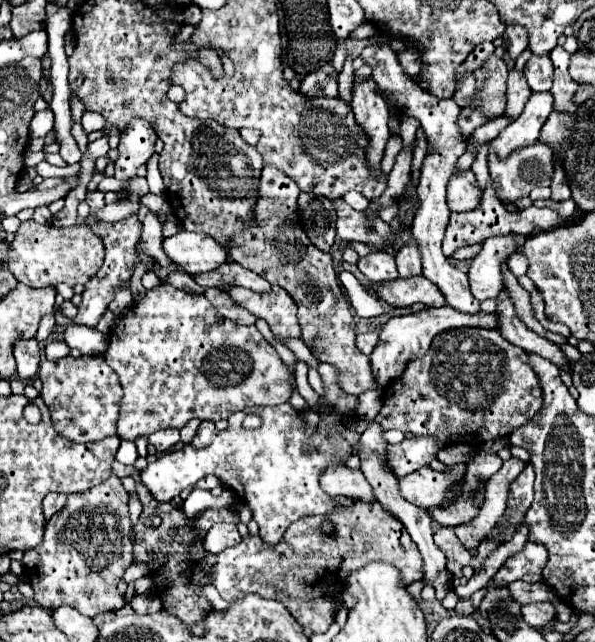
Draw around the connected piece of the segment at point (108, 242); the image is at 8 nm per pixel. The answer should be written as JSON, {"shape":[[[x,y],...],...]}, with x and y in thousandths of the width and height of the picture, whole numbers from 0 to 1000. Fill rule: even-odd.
{"shape":[[[229,335],[208,341],[208,344],[195,344],[195,347],[165,347],[155,350],[165,366],[171,366],[175,385],[178,385],[178,400],[175,400],[175,413],[168,416],[165,428],[158,428],[158,435],[151,435],[151,441],[145,441],[145,450],[138,456],[138,472],[131,478],[131,491],[124,494],[124,503],[131,506],[145,506],[145,509],[161,509],[171,488],[182,481],[182,472],[188,469],[188,453],[195,444],[205,444],[212,435],[218,435],[222,419],[232,407],[249,407],[249,397],[232,397],[229,394],[229,379],[235,372],[235,347],[229,341]]]}

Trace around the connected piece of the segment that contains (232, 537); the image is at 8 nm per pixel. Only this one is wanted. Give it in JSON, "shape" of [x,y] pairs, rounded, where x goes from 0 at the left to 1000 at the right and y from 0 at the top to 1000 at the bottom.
{"shape":[[[360,815],[343,836],[343,855],[353,861],[376,858],[407,843],[393,815]]]}

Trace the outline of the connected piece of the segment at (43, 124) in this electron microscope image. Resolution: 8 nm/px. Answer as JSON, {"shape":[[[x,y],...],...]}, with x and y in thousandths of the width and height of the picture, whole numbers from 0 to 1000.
{"shape":[[[74,170],[57,179],[50,192],[50,213],[74,213],[91,198],[91,176],[84,170]]]}

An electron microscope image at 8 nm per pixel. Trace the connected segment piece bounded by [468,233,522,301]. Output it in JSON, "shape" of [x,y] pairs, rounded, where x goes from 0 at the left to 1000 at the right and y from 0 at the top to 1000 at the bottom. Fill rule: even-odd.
{"shape":[[[850,363],[840,369],[824,369],[813,375],[810,391],[790,407],[787,431],[793,460],[810,469],[820,463],[837,463],[847,453],[844,413],[861,394],[871,391],[874,363]]]}

